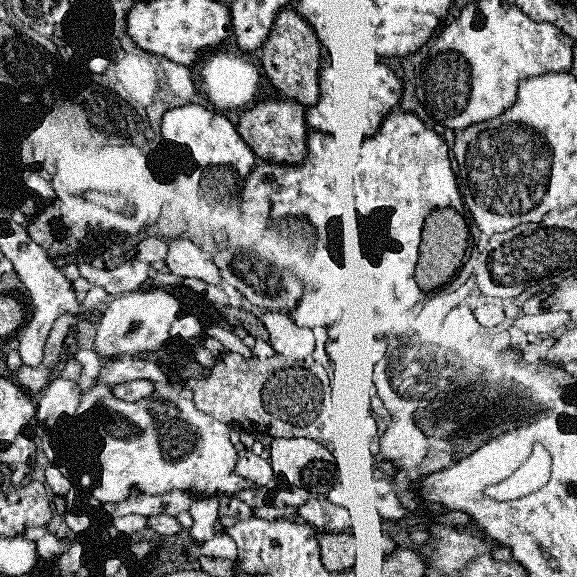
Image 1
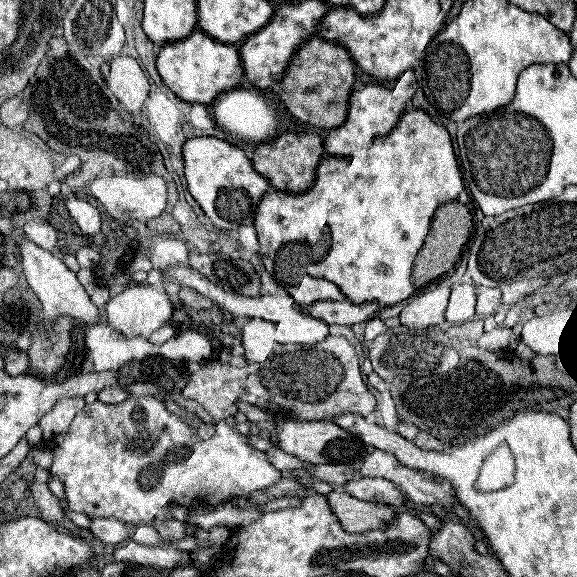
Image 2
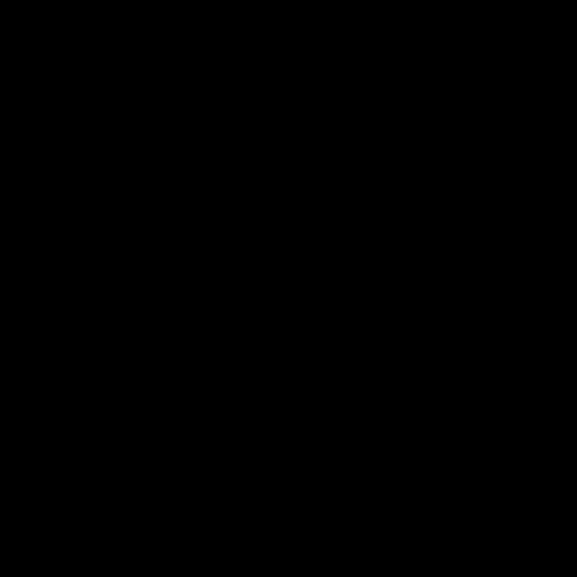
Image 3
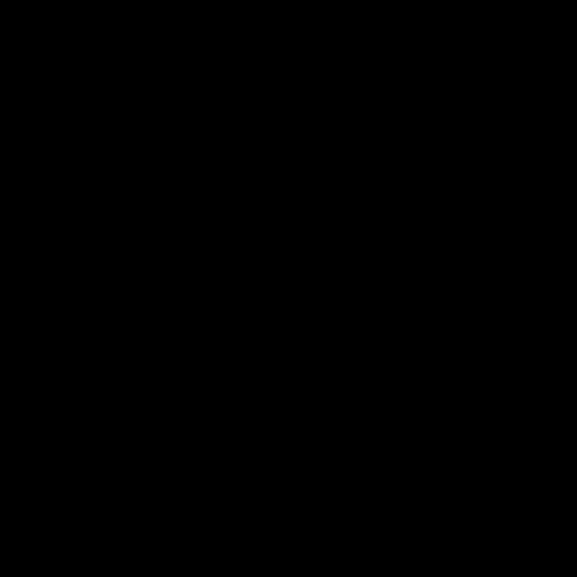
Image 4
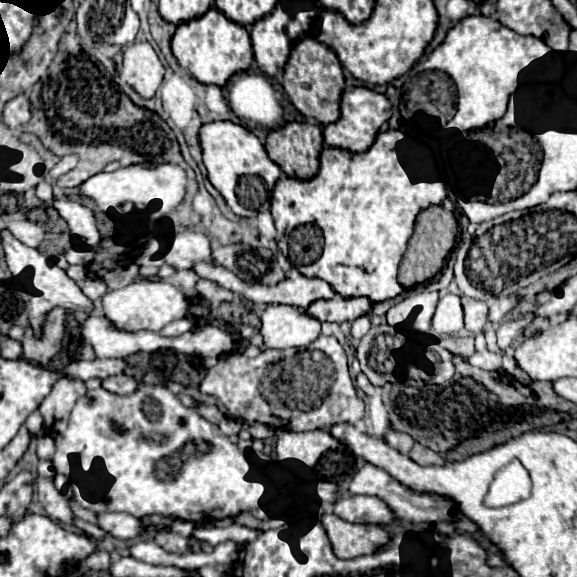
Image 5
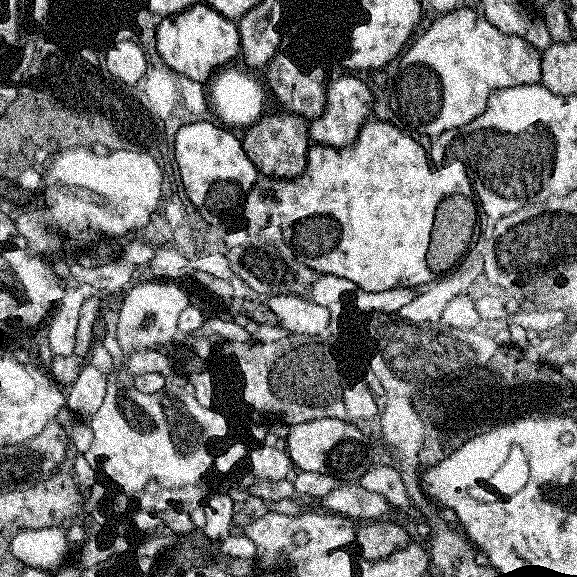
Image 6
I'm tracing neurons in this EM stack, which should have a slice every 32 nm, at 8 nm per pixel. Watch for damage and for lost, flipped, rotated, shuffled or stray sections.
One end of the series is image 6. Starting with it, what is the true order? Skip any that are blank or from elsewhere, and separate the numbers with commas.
6, 1, 5, 2

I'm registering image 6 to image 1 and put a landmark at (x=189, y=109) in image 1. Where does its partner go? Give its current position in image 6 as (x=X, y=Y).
(x=201, y=127)

